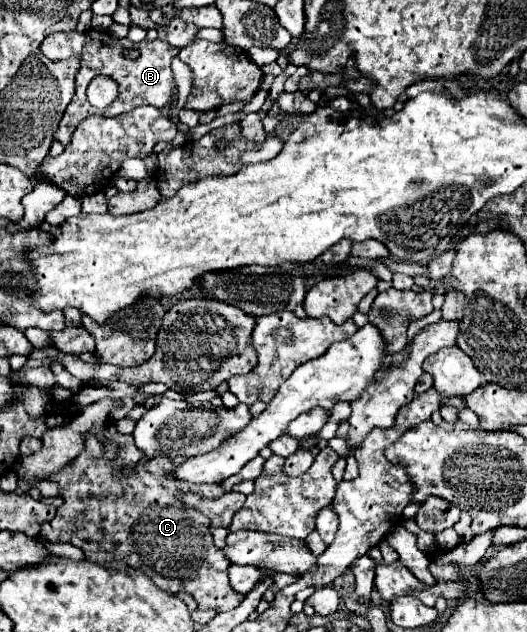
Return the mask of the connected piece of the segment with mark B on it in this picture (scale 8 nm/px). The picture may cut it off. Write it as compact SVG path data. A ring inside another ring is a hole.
M73 30L73 32L49 34L41 42L41 50L43 50L43 54L47 58L51 58L51 60L65 60L65 58L73 56L73 58L79 58L79 62L81 62L81 68L79 68L77 78L75 78L75 96L73 96L71 104L67 106L67 110L63 114L59 130L55 132L55 140L65 146L69 142L75 126L81 120L85 120L87 116L93 116L93 114L117 116L117 114L129 112L129 110L133 110L135 106L141 106L141 104L151 104L151 106L163 108L169 102L173 102L173 98L175 98L175 84L173 84L173 74L171 74L171 60L175 56L173 54L175 50L171 48L171 54L169 54L167 46L169 44L163 42L163 40L153 40L153 42L151 40L143 40L139 44L133 44L129 38L115 38L109 32L97 32L97 30L85 30L85 32L75 32ZM157 46L161 46L161 48L157 48ZM129 50L137 50L139 58L135 58L135 60L127 58L125 52L129 52ZM99 74L111 76L119 84L119 98L117 98L117 102L111 104L105 110L93 108L87 102L87 96L85 96L87 84L95 76L99 76Z

